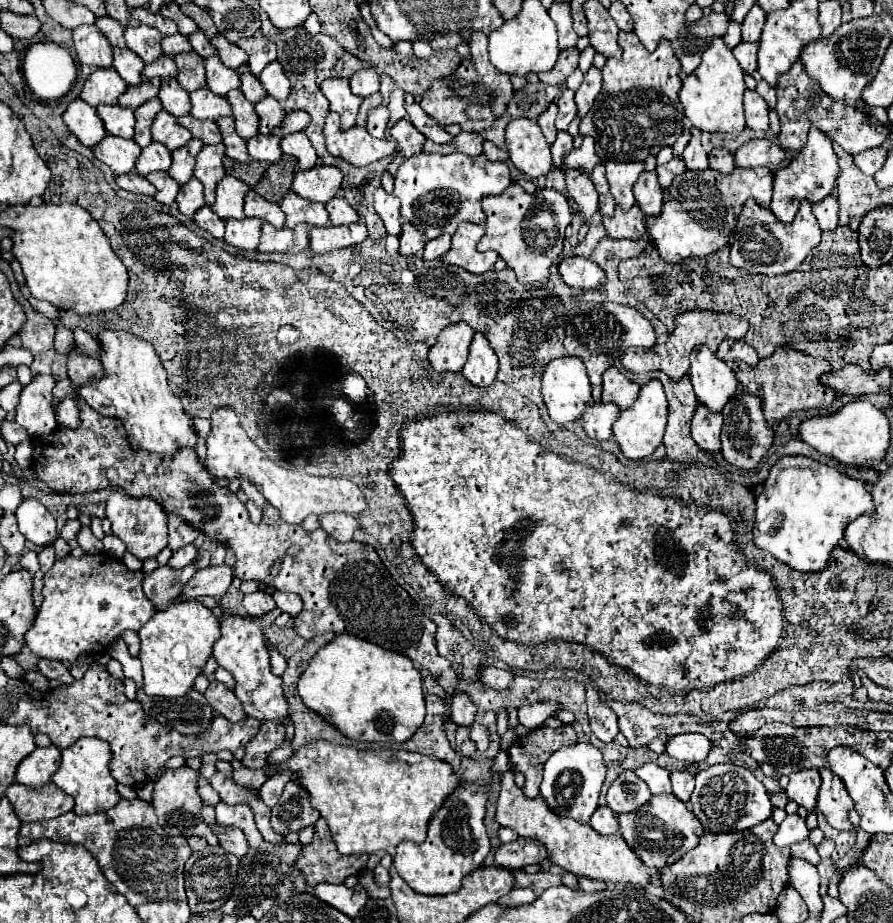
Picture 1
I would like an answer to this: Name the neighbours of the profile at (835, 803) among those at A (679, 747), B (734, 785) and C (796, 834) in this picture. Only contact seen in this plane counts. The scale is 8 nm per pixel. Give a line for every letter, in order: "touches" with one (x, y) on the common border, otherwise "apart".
A: apart
B: apart
C: apart

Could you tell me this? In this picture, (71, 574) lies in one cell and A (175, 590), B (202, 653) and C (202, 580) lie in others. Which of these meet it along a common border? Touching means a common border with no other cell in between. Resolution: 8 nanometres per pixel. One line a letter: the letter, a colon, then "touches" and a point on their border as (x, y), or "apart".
A: touches (145, 594)
B: touches (147, 620)
C: apart

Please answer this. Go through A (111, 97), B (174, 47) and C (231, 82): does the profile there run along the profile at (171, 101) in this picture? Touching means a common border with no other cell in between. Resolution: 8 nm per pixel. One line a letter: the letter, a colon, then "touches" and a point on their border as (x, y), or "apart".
A: apart
B: apart
C: apart

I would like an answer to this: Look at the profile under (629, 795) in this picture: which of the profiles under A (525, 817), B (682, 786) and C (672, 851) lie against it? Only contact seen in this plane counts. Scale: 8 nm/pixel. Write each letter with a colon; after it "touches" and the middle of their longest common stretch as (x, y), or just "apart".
A: apart
B: apart
C: touches (636, 809)

